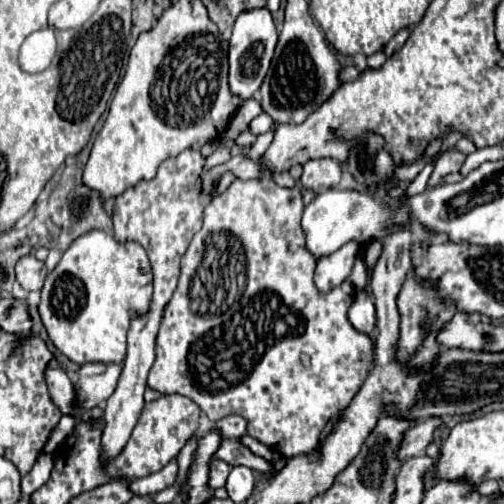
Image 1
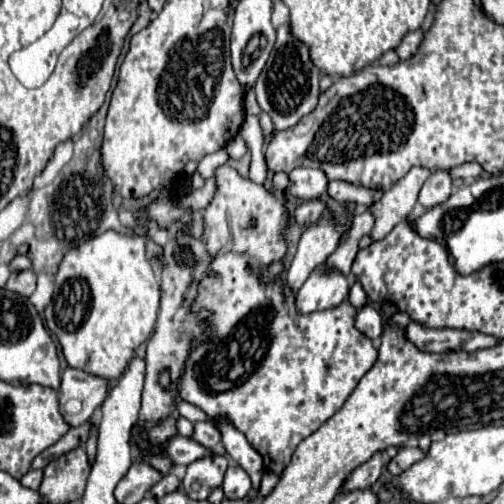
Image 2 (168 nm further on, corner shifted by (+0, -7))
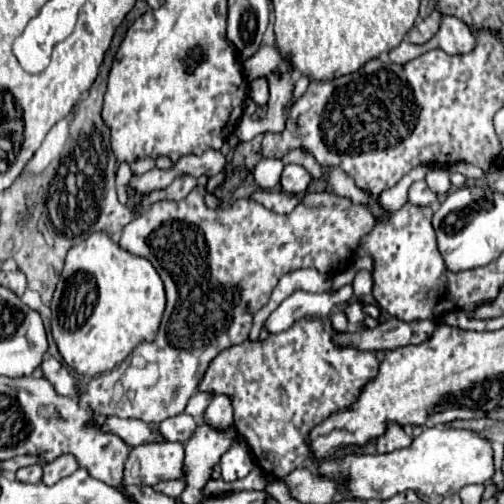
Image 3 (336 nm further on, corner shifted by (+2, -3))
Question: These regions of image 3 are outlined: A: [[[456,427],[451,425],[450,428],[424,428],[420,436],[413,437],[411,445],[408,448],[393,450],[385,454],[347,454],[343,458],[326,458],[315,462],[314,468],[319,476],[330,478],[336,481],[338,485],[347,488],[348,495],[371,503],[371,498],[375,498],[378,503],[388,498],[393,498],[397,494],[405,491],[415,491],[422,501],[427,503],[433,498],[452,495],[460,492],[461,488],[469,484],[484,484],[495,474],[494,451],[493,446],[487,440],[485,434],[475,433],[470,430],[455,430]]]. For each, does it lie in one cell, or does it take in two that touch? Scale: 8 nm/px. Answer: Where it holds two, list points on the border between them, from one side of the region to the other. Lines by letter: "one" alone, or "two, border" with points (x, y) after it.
A: one

